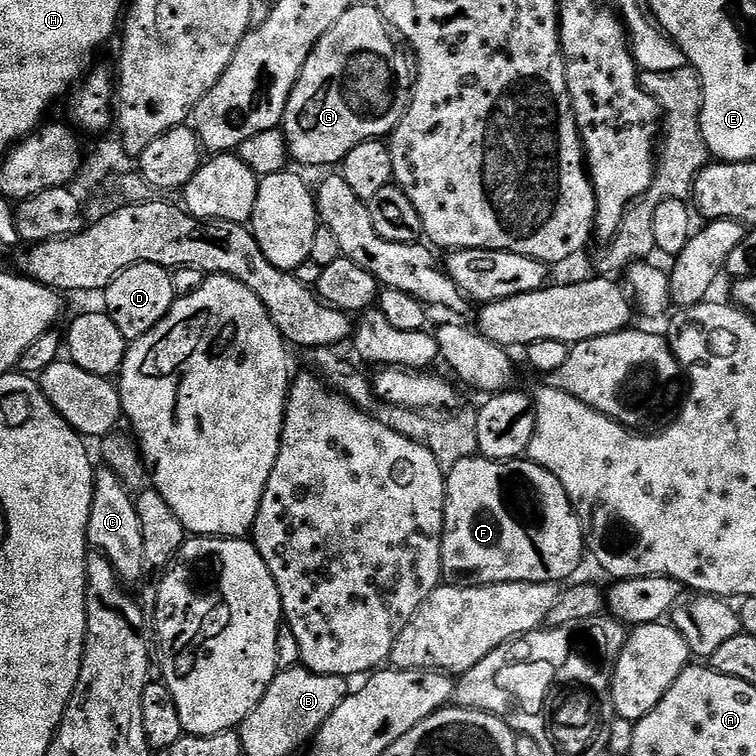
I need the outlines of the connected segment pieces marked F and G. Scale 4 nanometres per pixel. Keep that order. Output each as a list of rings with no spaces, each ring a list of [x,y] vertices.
[[[477,454],[458,462],[454,467],[447,469],[444,486],[444,533],[442,534],[442,576],[449,584],[456,584],[459,588],[473,588],[479,584],[513,584],[514,582],[534,582],[535,584],[559,585],[560,580],[568,582],[580,568],[580,563],[586,557],[584,543],[584,528],[572,508],[566,490],[562,490],[562,482],[554,478],[542,466],[533,464],[527,458],[519,460],[485,460]]]
[[[353,3],[352,8],[346,10],[346,14],[342,14],[342,18],[338,18],[338,22],[334,22],[334,26],[330,26],[330,30],[328,30],[314,46],[310,58],[306,58],[306,66],[302,66],[302,74],[298,78],[298,82],[294,86],[290,98],[286,102],[282,131],[284,133],[284,140],[288,143],[288,155],[293,161],[297,160],[300,164],[309,164],[312,168],[320,168],[323,164],[333,164],[333,166],[336,166],[344,161],[346,154],[350,154],[350,150],[354,150],[354,146],[358,146],[358,142],[378,140],[387,137],[395,130],[398,126],[398,122],[406,114],[408,102],[412,99],[412,90],[414,87],[413,61],[403,47],[400,49],[399,46],[396,45],[395,39],[397,40],[397,37],[390,31],[389,24],[384,21],[384,15],[381,14],[379,7],[377,7],[375,3]]]

